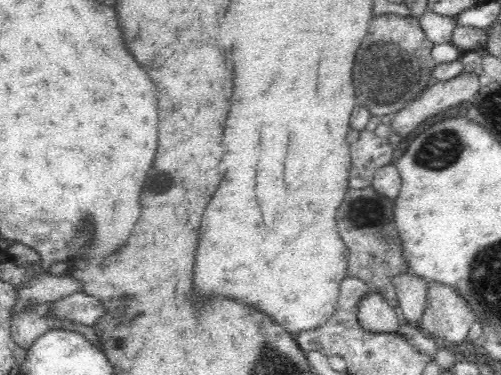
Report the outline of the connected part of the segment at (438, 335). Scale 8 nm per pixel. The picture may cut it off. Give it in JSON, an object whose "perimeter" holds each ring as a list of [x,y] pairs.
{"perimeter":[[[428,284],[425,312],[421,318],[423,332],[459,351],[468,342],[468,333],[474,323],[473,310],[454,288]]]}

